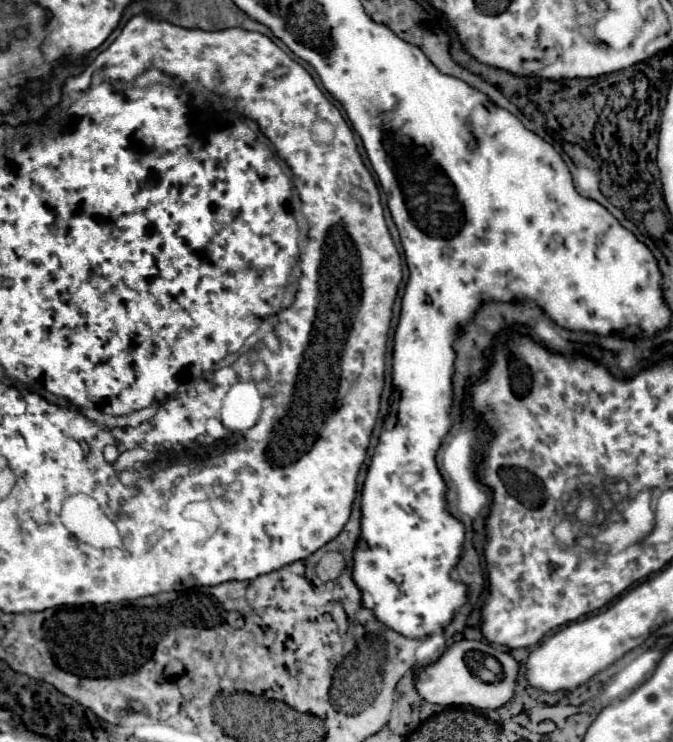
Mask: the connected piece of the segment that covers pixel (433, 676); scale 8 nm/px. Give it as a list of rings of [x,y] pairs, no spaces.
[[[457,641],[431,665],[415,671],[415,687],[419,695],[437,705],[467,705],[475,709],[497,709],[505,705],[515,691],[519,665],[509,653],[501,653],[483,641]]]

